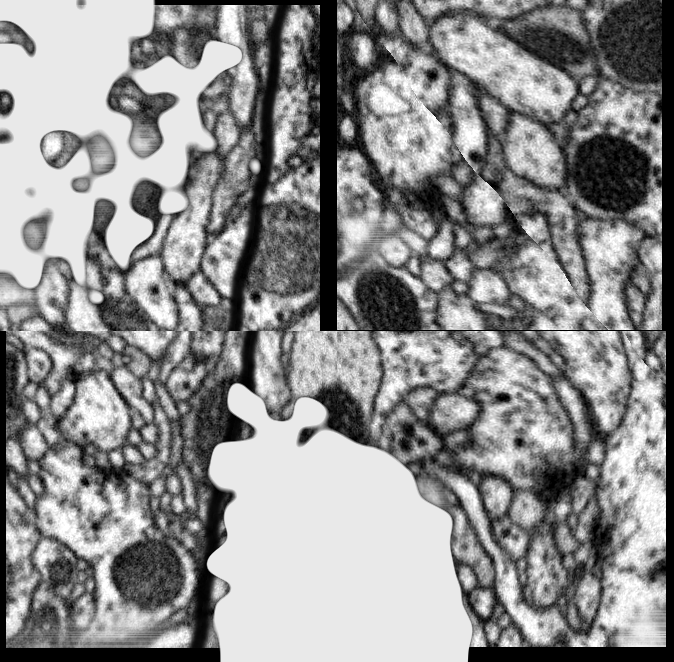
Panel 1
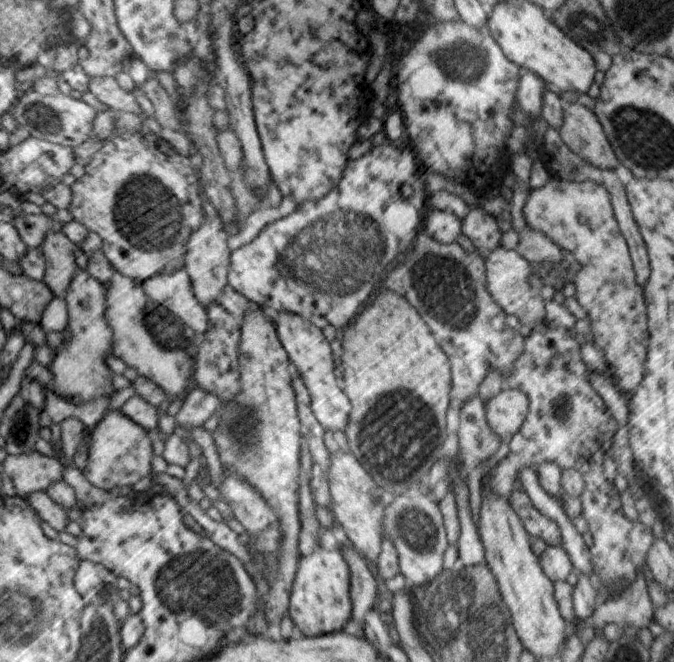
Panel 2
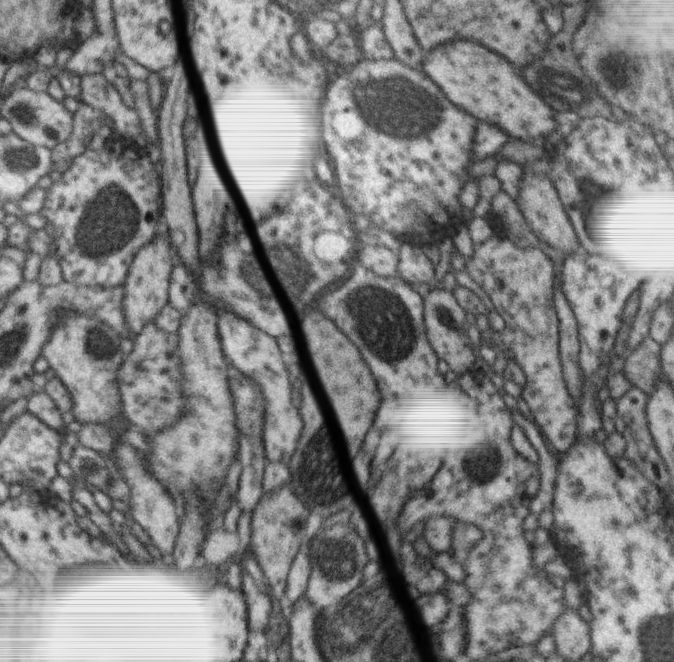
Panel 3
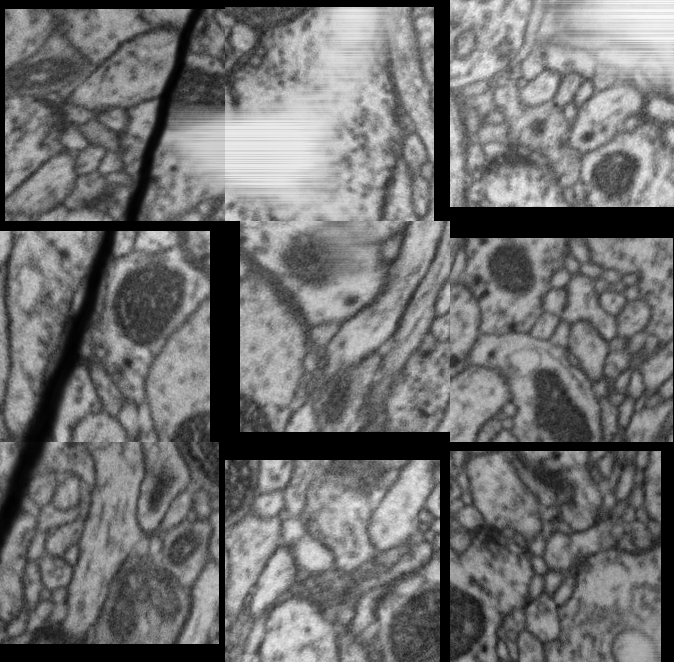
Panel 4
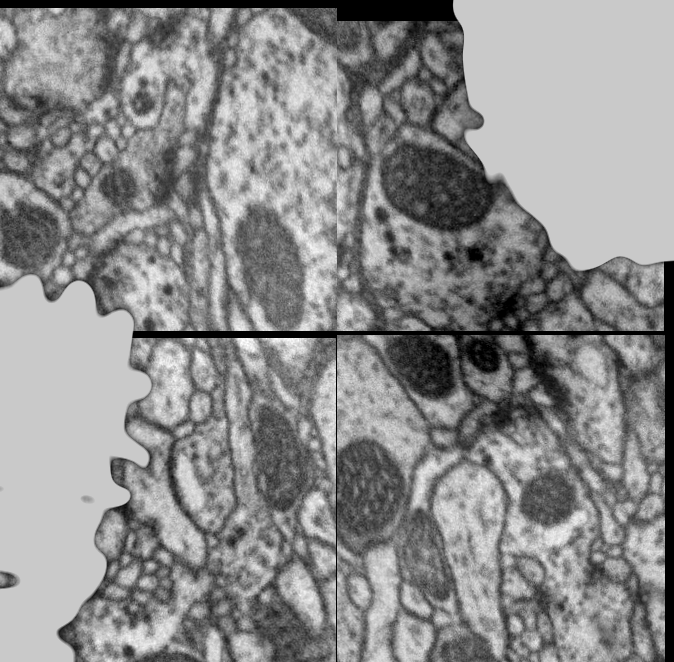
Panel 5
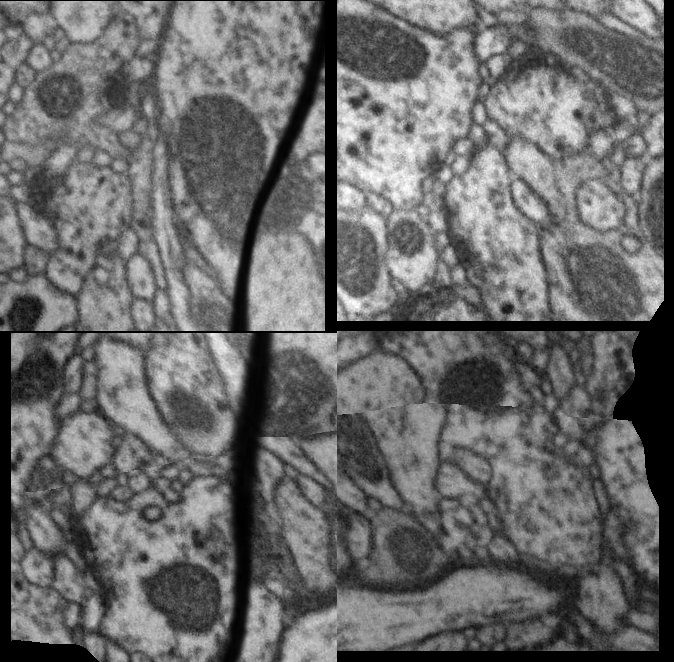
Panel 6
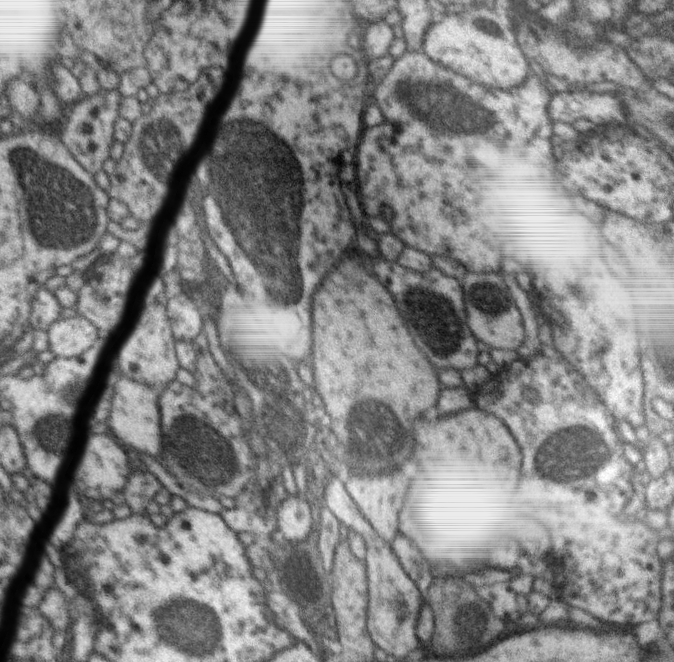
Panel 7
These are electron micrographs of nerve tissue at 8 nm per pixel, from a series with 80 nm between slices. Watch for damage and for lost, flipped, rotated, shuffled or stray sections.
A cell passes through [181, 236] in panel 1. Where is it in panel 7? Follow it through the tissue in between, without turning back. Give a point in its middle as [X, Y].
[148, 357]

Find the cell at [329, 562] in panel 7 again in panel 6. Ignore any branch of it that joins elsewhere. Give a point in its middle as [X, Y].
[267, 467]

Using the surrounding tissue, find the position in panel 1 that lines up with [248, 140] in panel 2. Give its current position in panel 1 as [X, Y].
[247, 137]

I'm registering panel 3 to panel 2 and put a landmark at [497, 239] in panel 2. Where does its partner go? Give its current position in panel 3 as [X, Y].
[431, 282]

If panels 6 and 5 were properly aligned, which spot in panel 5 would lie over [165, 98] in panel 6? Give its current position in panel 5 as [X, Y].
[218, 193]

